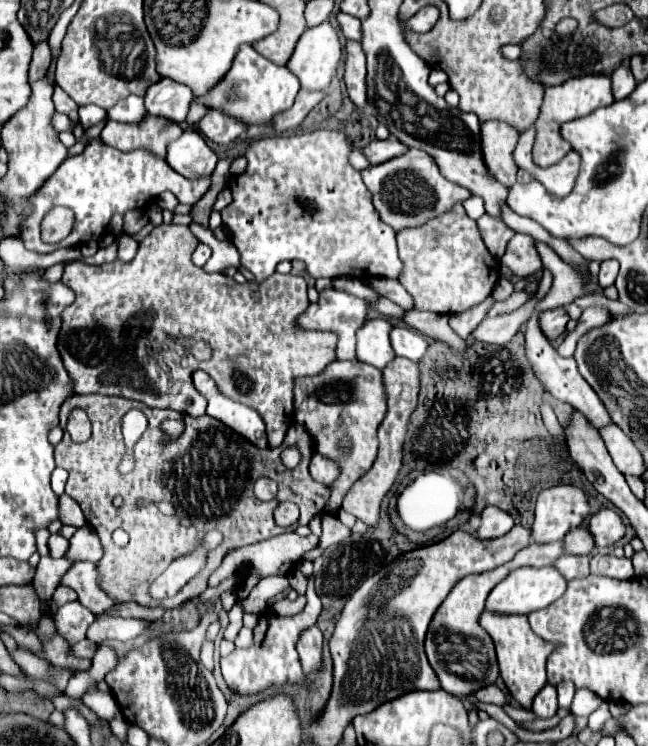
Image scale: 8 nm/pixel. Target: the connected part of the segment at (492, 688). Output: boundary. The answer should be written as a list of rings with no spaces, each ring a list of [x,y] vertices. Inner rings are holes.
[[[488,684],[488,686],[472,692],[472,696],[476,696],[480,702],[492,702],[492,704],[498,704],[498,706],[506,702],[504,692],[496,684]]]

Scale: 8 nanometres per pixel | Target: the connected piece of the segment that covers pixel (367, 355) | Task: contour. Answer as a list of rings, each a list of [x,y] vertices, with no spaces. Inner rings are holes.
[[[384,318],[366,320],[356,334],[356,358],[382,370],[396,356],[390,346],[390,328],[392,324]]]

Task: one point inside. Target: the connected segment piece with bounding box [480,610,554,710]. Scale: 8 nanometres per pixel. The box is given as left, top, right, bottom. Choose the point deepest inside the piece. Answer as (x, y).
(522, 655)

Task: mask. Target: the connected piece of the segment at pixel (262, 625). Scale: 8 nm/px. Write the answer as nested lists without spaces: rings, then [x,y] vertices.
[[[312,576],[308,578],[306,598],[308,598],[308,604],[302,614],[292,616],[292,618],[268,614],[268,618],[260,618],[258,626],[254,628],[254,646],[246,650],[236,648],[230,656],[222,658],[222,676],[230,690],[238,694],[258,694],[274,684],[302,684],[304,682],[304,674],[302,674],[298,652],[296,652],[296,642],[302,630],[308,630],[310,626],[314,626],[322,612],[322,602],[314,590]]]

